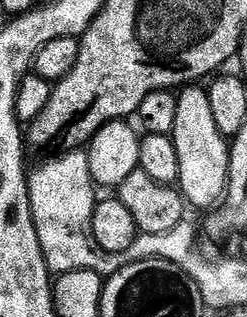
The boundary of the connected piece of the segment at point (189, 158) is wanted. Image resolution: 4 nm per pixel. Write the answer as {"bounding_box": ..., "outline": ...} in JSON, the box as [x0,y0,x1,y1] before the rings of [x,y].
{"bounding_box":[172,86,230,208],"outline":[[[187,86],[177,93],[176,126],[172,139],[176,146],[176,158],[180,160],[177,187],[187,205],[194,208],[210,208],[221,201],[226,192],[226,180],[230,176],[230,144],[227,137],[216,130],[216,118],[212,114],[212,102],[202,86]]]}

